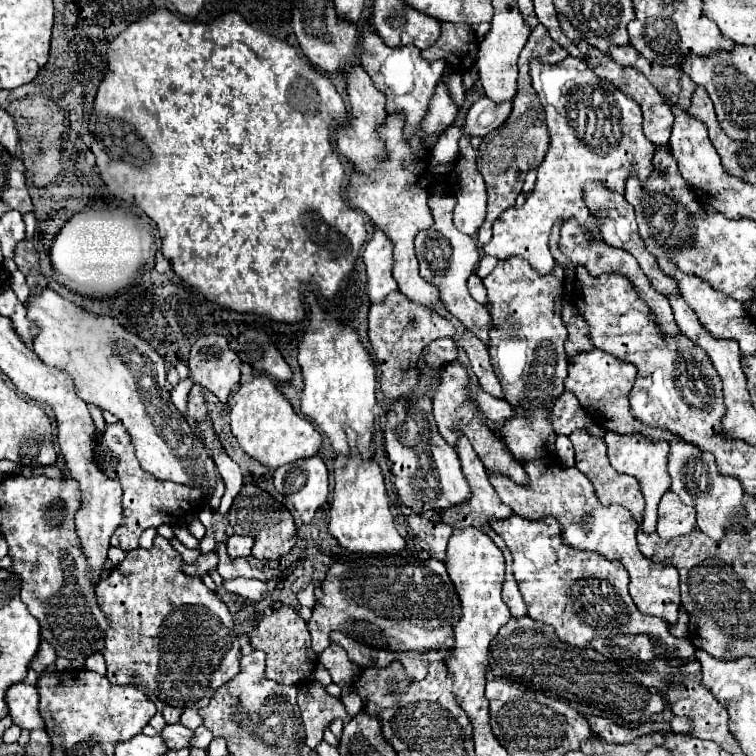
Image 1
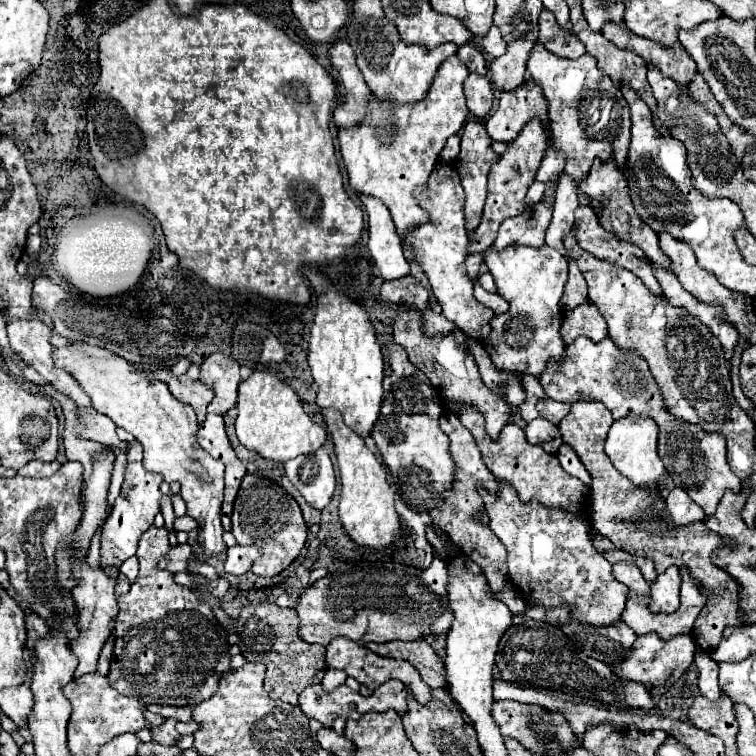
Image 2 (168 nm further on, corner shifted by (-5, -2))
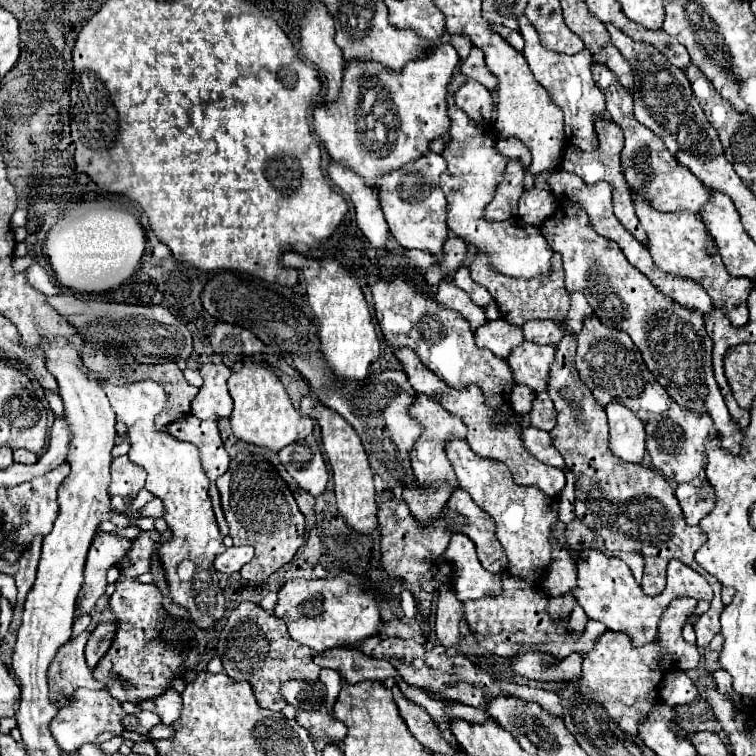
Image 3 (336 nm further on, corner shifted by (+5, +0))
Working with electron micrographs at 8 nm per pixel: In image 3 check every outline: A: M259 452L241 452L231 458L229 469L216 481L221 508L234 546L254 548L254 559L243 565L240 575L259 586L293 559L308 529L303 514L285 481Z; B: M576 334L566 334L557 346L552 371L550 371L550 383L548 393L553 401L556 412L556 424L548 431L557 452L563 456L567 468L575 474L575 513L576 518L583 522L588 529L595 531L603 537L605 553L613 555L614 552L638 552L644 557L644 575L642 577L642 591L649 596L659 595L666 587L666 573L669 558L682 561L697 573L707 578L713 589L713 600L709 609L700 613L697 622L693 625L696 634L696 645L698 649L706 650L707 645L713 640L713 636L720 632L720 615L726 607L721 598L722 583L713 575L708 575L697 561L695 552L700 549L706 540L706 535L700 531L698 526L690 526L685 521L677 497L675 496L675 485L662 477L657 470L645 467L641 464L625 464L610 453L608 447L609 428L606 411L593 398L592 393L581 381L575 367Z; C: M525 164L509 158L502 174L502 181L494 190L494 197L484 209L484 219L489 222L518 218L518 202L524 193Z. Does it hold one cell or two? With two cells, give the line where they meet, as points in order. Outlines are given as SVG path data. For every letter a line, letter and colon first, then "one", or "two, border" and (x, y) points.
A: one
B: one
C: one

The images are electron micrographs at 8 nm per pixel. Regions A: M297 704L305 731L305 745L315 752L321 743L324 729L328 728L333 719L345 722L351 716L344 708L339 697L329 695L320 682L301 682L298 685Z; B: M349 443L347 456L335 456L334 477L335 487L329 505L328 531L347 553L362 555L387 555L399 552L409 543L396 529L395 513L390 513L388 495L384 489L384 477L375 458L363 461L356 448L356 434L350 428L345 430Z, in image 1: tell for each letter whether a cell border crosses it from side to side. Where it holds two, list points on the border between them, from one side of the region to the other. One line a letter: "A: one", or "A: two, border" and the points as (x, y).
A: one
B: one

